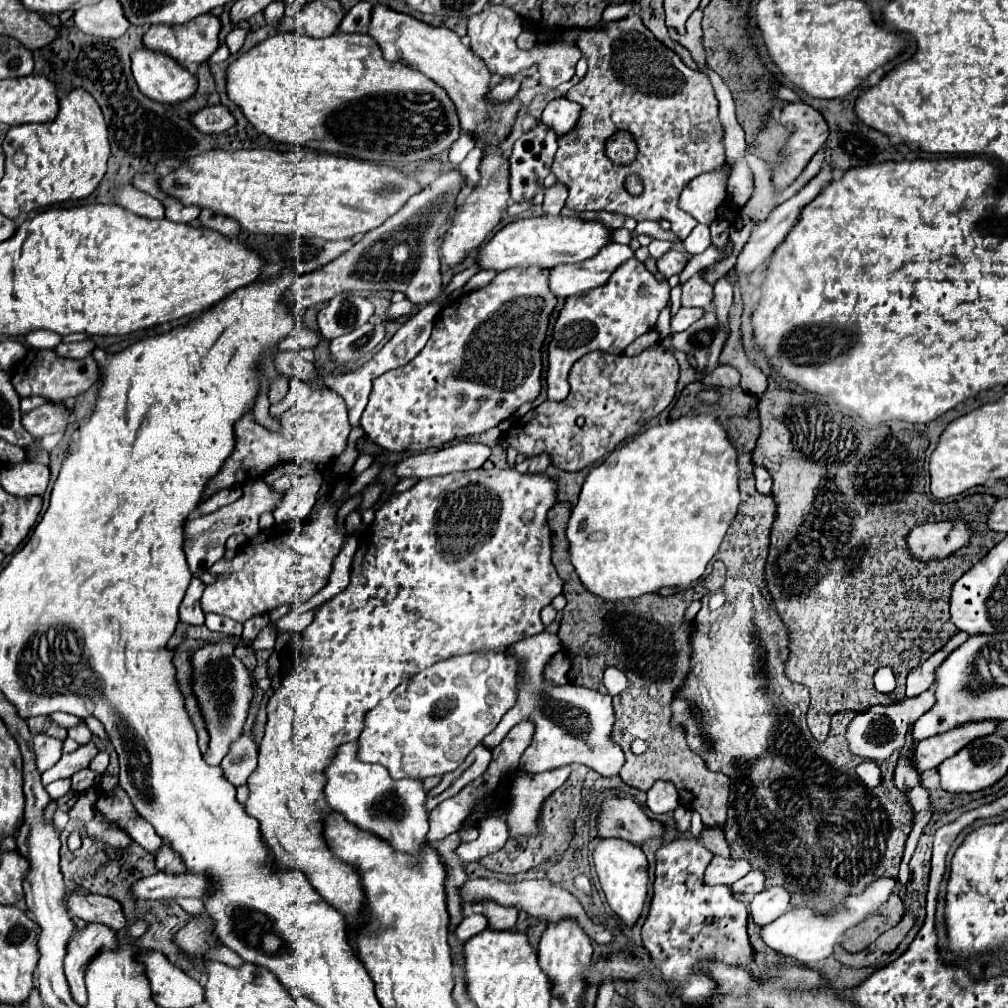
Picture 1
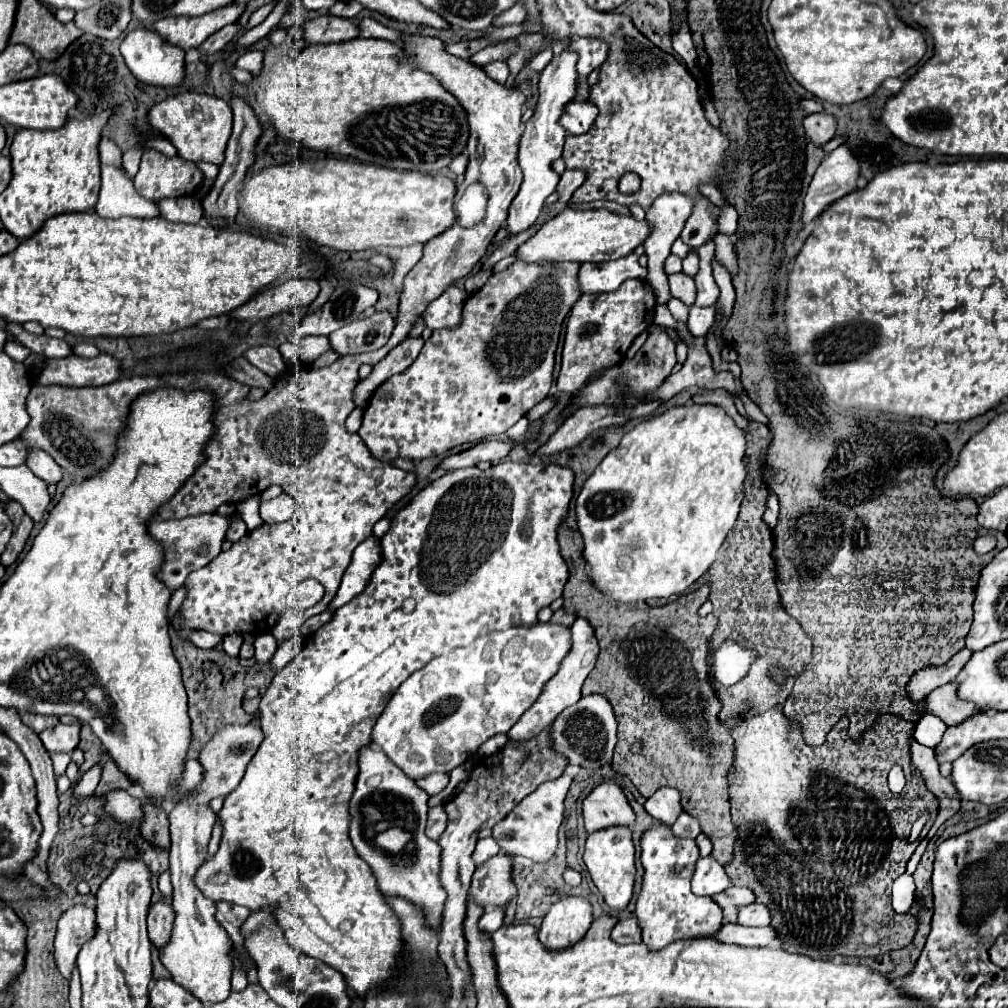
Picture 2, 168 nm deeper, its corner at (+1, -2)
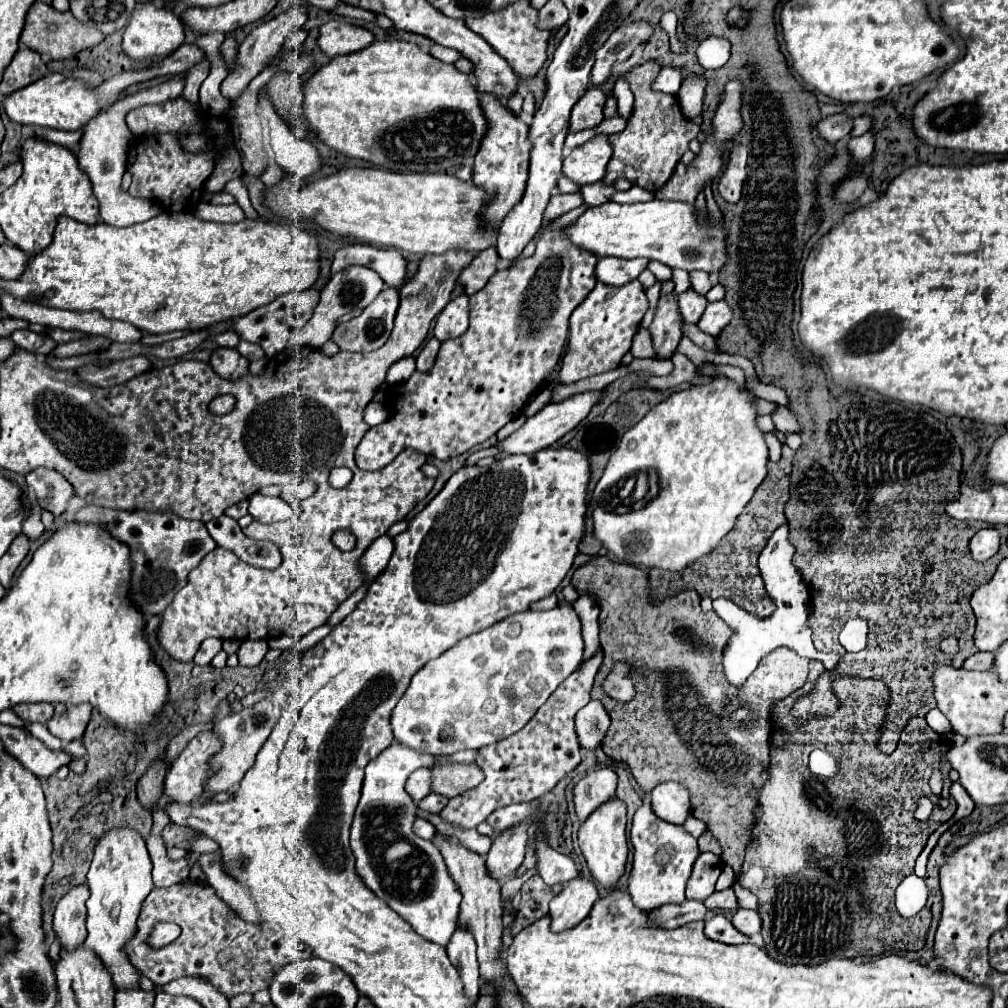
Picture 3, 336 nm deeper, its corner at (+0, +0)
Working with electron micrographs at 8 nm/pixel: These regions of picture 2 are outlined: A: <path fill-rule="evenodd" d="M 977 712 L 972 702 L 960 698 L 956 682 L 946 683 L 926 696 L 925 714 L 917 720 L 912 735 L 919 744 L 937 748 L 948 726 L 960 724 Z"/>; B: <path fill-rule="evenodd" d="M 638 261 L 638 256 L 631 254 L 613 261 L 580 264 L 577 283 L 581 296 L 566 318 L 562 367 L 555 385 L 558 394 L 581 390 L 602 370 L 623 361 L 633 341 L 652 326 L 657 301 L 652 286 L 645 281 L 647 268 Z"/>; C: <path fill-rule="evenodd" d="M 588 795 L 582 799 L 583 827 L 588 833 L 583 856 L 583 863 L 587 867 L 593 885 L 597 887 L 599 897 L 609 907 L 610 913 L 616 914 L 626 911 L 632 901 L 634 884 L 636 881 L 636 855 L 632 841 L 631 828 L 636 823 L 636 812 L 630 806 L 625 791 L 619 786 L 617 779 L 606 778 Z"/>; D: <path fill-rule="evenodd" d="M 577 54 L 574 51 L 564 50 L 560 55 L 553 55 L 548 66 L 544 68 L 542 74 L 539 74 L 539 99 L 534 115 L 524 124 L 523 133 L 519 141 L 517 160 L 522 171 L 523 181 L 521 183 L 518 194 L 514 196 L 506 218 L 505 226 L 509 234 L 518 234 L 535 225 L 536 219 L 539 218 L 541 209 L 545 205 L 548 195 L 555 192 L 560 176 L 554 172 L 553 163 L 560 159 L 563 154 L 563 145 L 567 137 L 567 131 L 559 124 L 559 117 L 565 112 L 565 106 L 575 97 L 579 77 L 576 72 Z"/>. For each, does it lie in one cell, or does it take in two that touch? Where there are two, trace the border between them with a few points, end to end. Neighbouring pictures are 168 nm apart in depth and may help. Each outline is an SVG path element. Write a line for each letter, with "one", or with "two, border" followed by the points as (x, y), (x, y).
A: two, border (925, 714), (930, 713), (939, 716), (948, 725)
B: two, border (644, 280), (629, 277), (614, 290), (581, 294)
C: two, border (630, 828), (614, 825), (588, 834)
D: one

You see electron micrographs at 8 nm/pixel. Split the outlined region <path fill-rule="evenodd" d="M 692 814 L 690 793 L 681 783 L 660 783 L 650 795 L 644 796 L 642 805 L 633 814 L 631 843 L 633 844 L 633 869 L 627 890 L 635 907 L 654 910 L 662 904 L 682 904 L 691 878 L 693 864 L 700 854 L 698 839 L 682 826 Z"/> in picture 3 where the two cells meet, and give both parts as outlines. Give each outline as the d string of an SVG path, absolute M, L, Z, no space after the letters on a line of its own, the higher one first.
M660 783L650 793L649 798L655 815L672 825L683 826L692 814L690 793L681 783Z
M649 795L644 796L642 805L633 814L631 843L633 844L633 869L629 875L627 890L635 907L654 910L662 904L682 904L686 901L685 891L691 878L693 864L700 854L698 839L692 837L680 825L672 825L655 815Z

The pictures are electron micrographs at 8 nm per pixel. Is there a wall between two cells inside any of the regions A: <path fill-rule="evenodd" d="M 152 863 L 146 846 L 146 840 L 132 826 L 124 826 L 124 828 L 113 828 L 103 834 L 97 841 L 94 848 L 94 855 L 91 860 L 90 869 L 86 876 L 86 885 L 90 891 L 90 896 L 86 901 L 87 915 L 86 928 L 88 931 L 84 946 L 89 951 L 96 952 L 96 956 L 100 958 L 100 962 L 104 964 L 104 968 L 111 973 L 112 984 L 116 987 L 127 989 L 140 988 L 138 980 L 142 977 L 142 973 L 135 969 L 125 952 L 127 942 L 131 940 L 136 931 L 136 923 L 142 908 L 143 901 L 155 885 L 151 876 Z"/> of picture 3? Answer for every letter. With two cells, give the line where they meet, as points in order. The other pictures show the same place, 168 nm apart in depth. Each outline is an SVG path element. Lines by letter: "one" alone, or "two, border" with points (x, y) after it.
A: one

